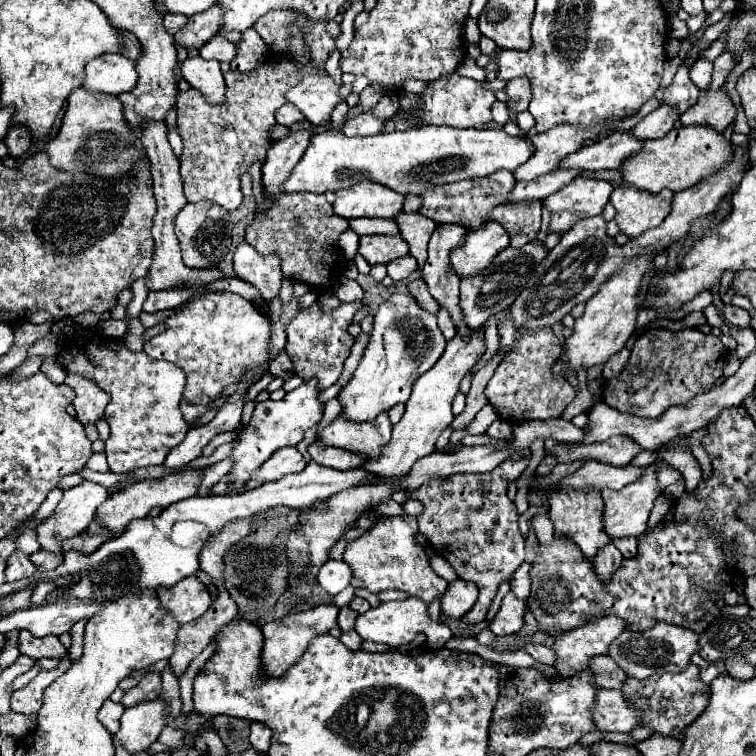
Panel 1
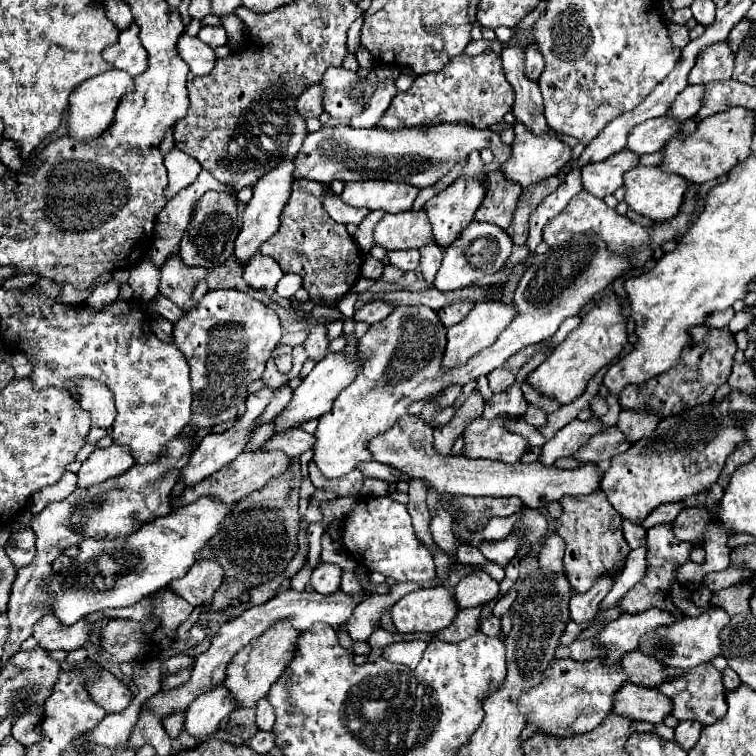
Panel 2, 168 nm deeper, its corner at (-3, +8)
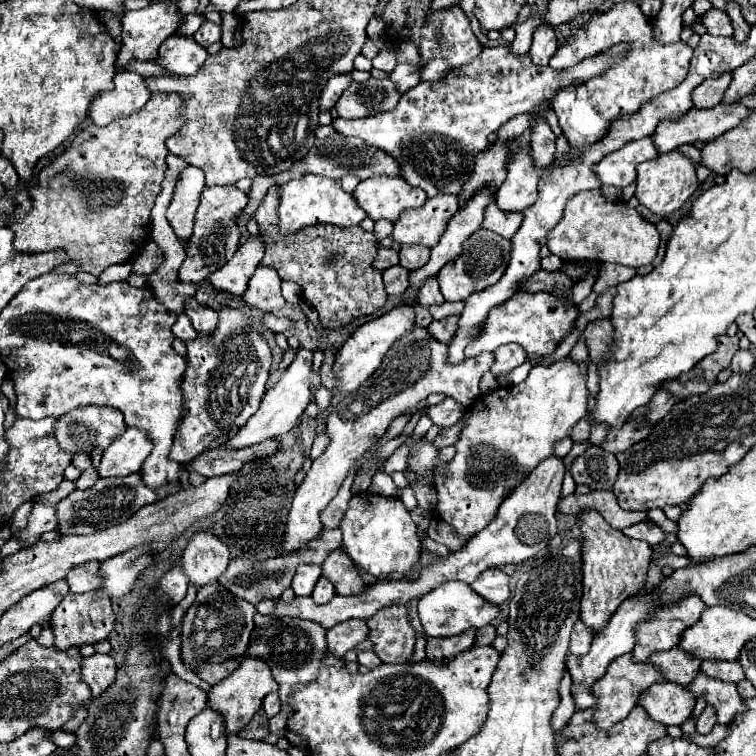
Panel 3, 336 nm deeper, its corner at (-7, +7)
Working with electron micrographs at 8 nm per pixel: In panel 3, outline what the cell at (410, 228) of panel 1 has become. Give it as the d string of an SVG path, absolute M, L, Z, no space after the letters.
M436 278L428 280L428 282L422 286L422 290L420 290L420 304L422 304L422 306L434 306L434 304L442 304L442 302L444 302L444 298L442 298L442 294L440 294L440 290L438 290Z

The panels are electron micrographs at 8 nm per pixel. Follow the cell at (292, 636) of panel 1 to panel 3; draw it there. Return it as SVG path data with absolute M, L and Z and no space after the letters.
M244 658L240 668L234 670L234 674L230 674L220 684L210 688L208 706L214 712L222 714L226 734L238 734L250 722L250 718L260 710L264 696L270 694L272 690L278 690L278 686L276 686L276 680L272 678L272 672L266 666L266 662L262 662L260 658Z

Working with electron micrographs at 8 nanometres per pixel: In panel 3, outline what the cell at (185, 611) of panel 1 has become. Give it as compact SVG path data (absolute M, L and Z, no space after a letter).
M202 530L196 532L182 554L182 566L188 574L190 582L198 588L216 582L218 576L228 568L230 562L230 550L228 546L212 532Z

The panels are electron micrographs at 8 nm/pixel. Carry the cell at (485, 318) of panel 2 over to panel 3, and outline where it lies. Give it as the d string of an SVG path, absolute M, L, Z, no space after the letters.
M518 292L514 294L504 306L496 306L496 310L492 310L492 314L488 316L488 322L480 334L480 338L476 342L472 342L472 346L468 346L466 356L480 356L482 352L492 352L502 344L508 342L516 342L520 344L528 358L532 356L548 356L552 354L558 344L564 340L564 336L574 328L574 322L578 318L578 306L570 306L564 304L562 300L552 298L552 294L548 292Z

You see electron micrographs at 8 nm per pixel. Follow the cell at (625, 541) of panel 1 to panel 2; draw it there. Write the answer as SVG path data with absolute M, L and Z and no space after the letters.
M624 521L622 531L624 531L624 539L630 549L638 549L638 547L646 545L646 529L642 525L634 525L630 521Z

